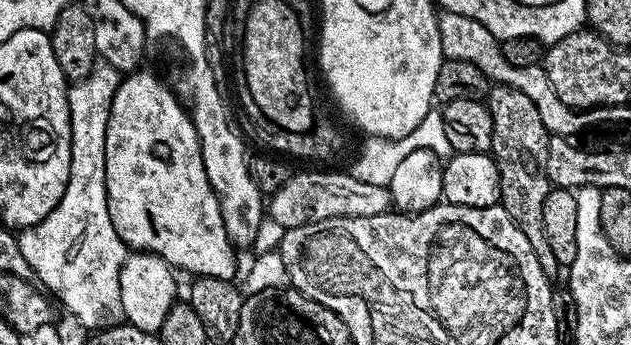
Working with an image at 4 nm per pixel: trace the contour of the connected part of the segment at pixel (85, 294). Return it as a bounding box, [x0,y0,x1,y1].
[17,61,128,329]

